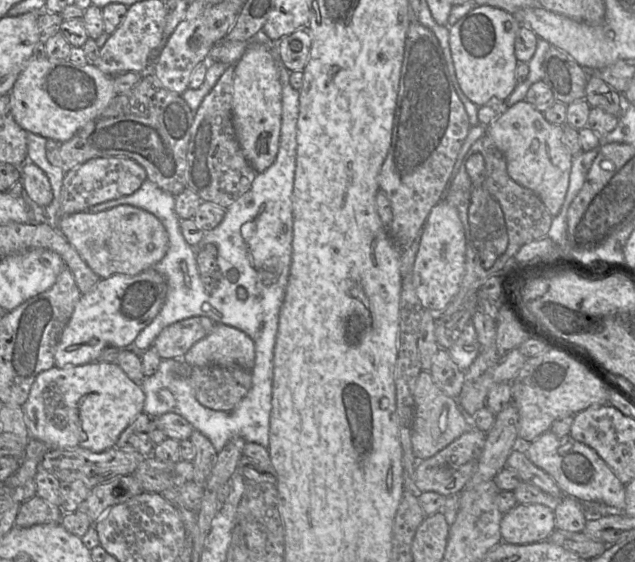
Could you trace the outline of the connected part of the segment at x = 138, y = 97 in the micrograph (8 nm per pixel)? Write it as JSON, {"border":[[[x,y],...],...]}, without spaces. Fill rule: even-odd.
{"border":[[[147,71],[135,87],[117,94],[98,117],[86,123],[71,139],[65,142],[47,139],[46,157],[50,164],[65,173],[93,158],[133,159],[145,169],[148,180],[176,197],[186,188],[187,149],[195,113],[181,95],[166,89],[151,71]]]}

